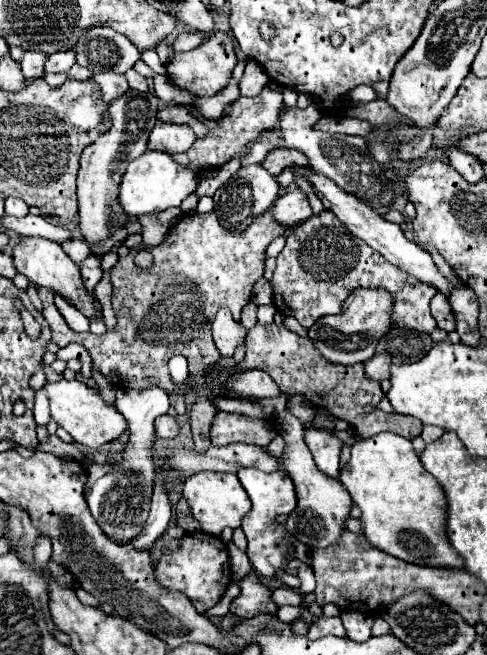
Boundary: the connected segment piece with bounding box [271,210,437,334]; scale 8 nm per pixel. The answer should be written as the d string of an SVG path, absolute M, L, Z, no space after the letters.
M329 210L311 216L287 238L285 248L277 256L271 286L277 312L295 316L305 328L311 328L321 316L341 312L343 300L361 286L385 288L395 296L395 326L413 328L425 334L437 326L429 312L429 300L437 294L435 288L431 288L431 284L419 284L419 280L407 276L407 272L399 272L399 268L383 260L369 244L363 244L363 240L347 232L341 220Z

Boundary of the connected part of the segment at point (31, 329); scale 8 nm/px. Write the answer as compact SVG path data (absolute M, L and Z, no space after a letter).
M18 299L13 300L15 306L21 312L21 318L23 320L24 329L26 334L31 338L37 338L41 334L40 324L33 318L33 316L24 309L21 301Z

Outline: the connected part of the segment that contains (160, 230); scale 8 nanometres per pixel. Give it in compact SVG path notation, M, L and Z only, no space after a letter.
M144 214L137 216L135 220L141 222L141 230L143 230L143 242L145 244L151 244L151 246L157 246L165 234L167 234L167 226L159 224L157 216L155 214Z

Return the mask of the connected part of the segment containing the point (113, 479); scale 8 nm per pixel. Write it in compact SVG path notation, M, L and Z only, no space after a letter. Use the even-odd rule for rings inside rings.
M161 388L149 390L131 390L123 392L117 390L115 408L127 418L129 422L129 442L125 444L123 458L117 464L91 464L89 480L85 484L85 498L89 510L101 530L117 544L129 544L131 536L139 536L143 532L143 524L147 522L149 508L151 508L151 492L155 480L155 464L153 464L153 446L155 446L155 418L169 412L169 394ZM113 472L129 472L133 476L113 476Z

